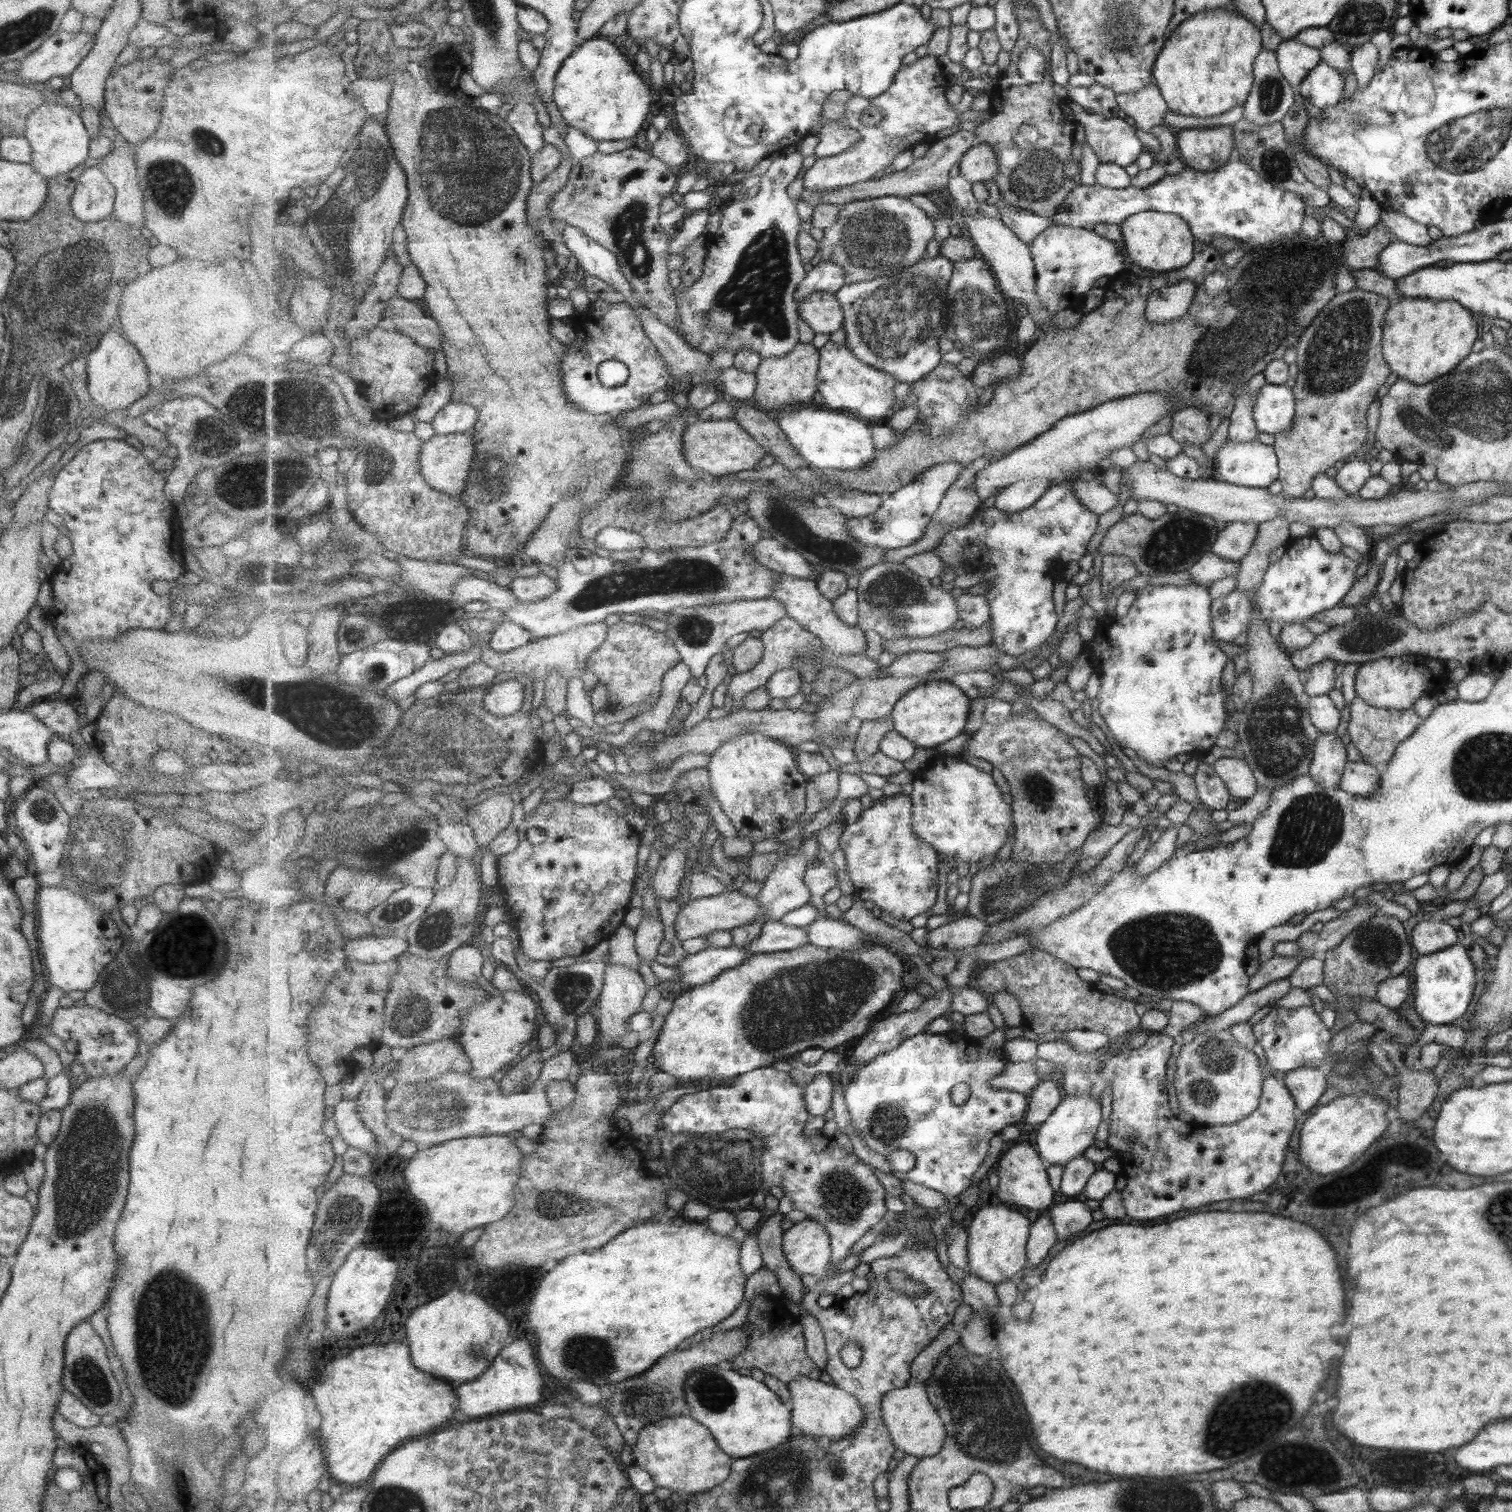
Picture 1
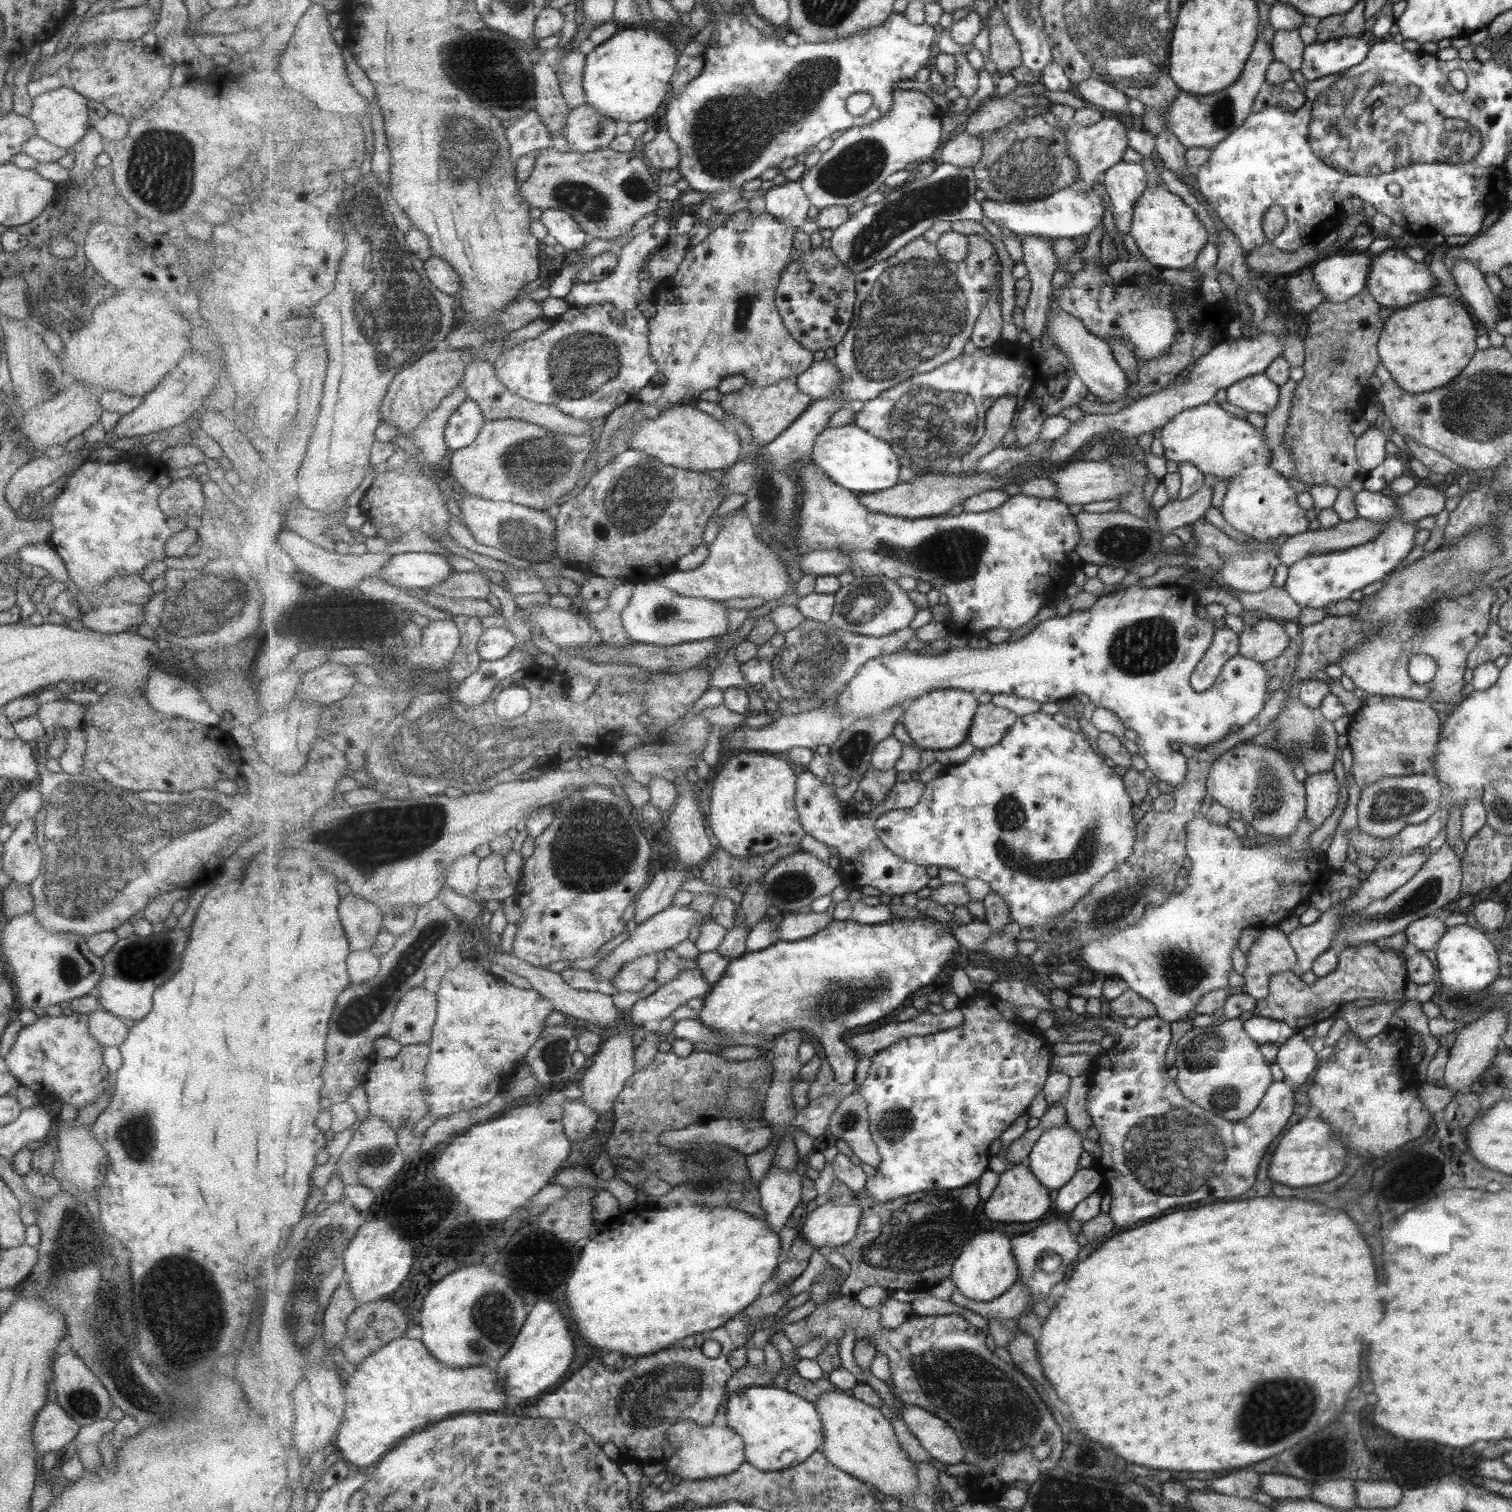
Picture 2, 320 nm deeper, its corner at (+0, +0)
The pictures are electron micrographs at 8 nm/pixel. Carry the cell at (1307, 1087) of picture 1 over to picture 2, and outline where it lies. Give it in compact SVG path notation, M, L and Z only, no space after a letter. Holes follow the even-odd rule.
M1299 1032L1278 1046L1275 1064L1284 1074L1284 1082L1290 1086L1301 1085L1320 1063L1317 1054L1310 1048L1310 1040Z

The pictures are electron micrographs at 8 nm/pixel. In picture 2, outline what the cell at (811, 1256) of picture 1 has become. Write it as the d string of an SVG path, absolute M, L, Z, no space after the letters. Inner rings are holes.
M857 1196L850 1203L831 1203L817 1206L806 1217L800 1234L816 1247L840 1247L851 1242L864 1216L864 1208Z

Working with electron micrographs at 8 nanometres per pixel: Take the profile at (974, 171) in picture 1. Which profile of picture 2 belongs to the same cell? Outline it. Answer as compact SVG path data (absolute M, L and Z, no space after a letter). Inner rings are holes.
M962 130L954 133L951 138L944 144L942 148L942 162L954 165L956 169L960 170L963 167L975 168L976 164L984 155L985 143L980 137L967 134Z

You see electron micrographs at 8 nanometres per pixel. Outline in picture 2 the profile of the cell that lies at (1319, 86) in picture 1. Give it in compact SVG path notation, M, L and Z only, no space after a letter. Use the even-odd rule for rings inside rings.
M1361 35L1304 45L1299 72L1306 81L1343 74L1351 66L1364 62L1368 50L1369 44L1361 40Z

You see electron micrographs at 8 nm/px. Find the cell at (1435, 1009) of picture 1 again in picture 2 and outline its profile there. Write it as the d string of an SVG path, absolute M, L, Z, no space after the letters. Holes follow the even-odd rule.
M1464 924L1448 927L1434 948L1438 979L1446 989L1454 991L1478 991L1489 986L1499 974L1499 960L1495 946L1485 938L1481 928Z

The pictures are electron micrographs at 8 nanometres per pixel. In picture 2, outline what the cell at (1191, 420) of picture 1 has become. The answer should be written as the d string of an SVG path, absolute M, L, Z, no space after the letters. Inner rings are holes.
M1213 401L1182 410L1160 429L1164 450L1162 456L1166 460L1176 463L1191 462L1202 474L1213 474L1217 480L1227 480L1226 492L1219 510L1233 531L1243 532L1245 536L1258 542L1269 542L1304 533L1308 530L1309 520L1305 519L1306 510L1297 504L1298 493L1289 487L1282 474L1268 465L1270 451L1265 448L1263 436L1263 429L1255 429L1250 421L1233 416Z

